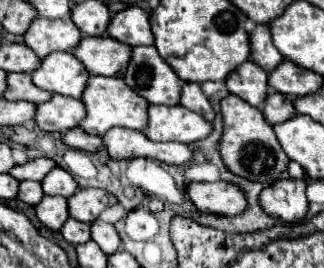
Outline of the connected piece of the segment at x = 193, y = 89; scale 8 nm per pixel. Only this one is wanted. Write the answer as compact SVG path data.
M184 82L182 84L182 100L180 104L184 104L186 108L192 108L194 112L200 112L206 120L214 120L214 108L208 100L208 96L202 92L198 82Z

